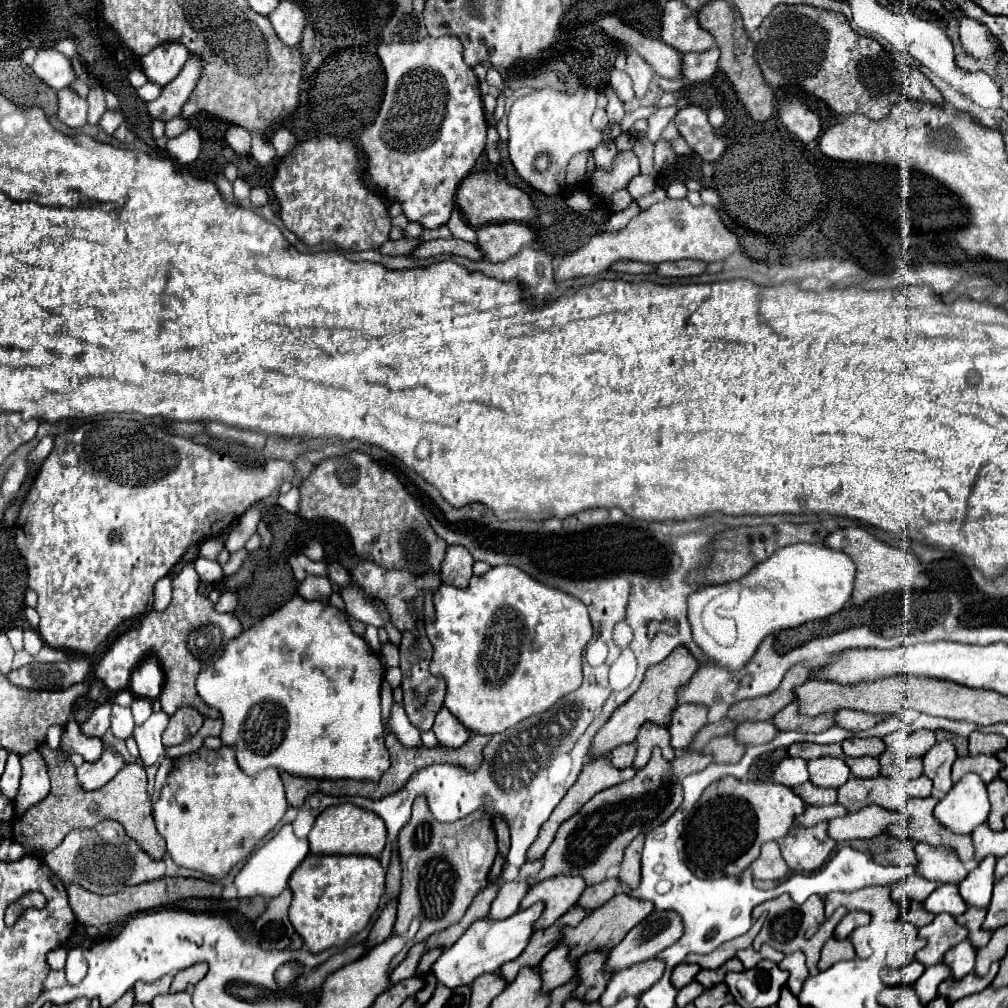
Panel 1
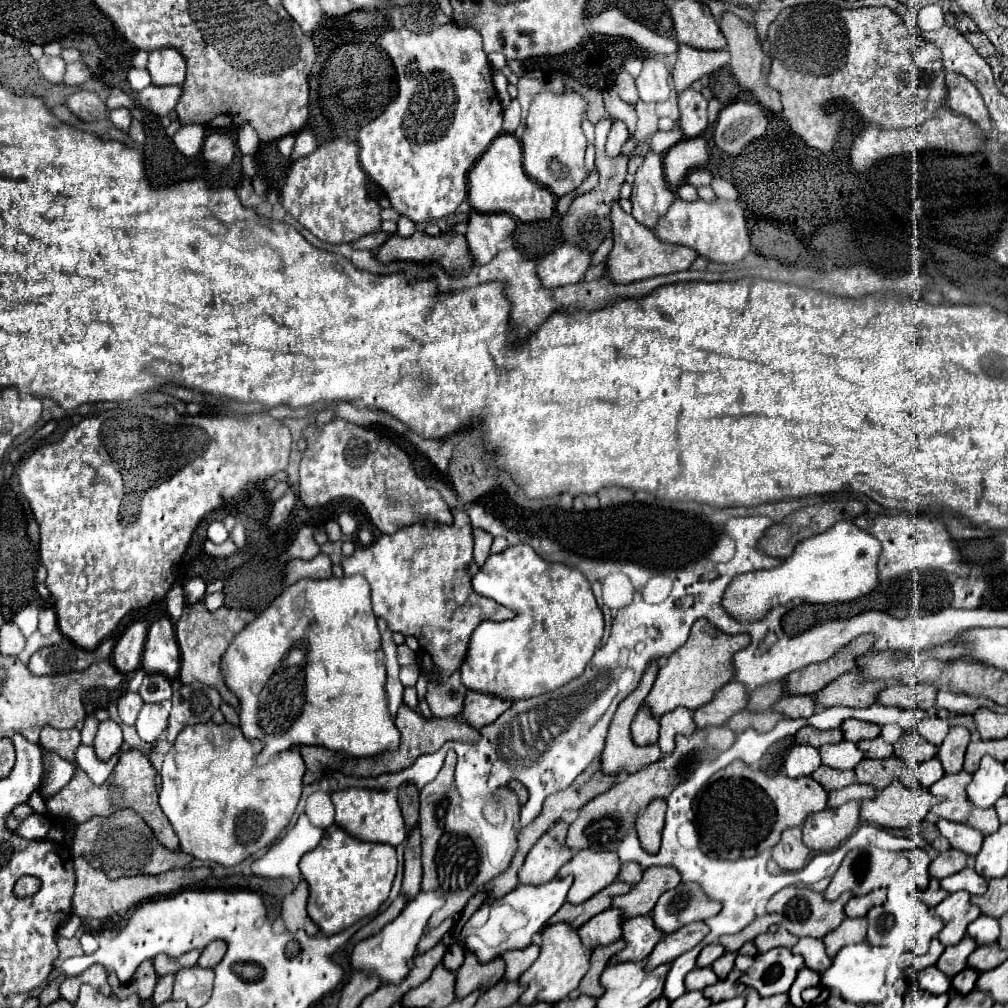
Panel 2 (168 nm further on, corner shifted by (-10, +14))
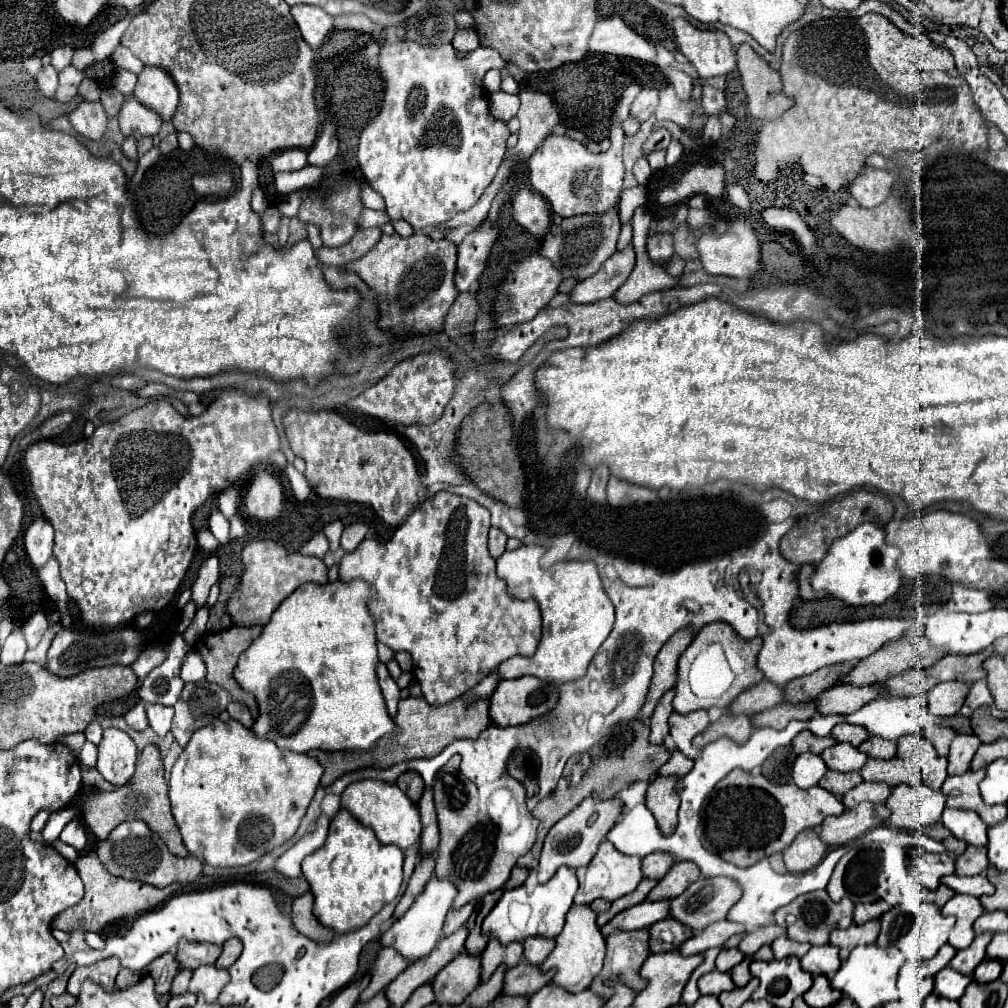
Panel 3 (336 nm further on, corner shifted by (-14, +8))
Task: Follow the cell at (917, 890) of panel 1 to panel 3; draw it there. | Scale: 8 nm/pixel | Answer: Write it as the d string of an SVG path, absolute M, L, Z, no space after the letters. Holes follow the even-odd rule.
M968 846L966 852L956 858L956 876L974 876L988 868L986 848L984 846Z

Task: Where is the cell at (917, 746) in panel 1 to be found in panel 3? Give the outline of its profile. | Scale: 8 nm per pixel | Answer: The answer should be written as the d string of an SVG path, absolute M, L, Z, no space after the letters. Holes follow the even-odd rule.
M934 724L934 726L930 726L930 728L924 730L924 736L934 744L936 752L940 756L948 756L948 748L950 748L950 742L956 736L956 732L952 728L948 728L948 726Z

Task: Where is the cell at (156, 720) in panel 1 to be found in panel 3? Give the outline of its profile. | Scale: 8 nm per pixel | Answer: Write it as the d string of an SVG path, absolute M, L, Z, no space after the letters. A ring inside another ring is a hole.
M146 704L146 714L148 714L150 728L158 736L166 736L170 732L174 708L168 708L168 706L162 706L162 704Z

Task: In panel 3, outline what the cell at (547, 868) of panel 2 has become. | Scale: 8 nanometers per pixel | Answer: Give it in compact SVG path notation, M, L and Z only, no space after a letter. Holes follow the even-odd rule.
M586 798L578 808L574 808L568 816L564 816L558 824L554 824L544 840L540 864L538 864L538 884L548 882L550 876L556 874L560 866L568 868L580 868L588 866L592 856L598 850L598 844L604 840L608 830L620 820L622 816L622 802L620 800L598 800L598 798Z

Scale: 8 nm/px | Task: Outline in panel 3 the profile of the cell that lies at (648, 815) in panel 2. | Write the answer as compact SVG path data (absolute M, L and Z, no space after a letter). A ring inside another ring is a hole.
M658 776L650 782L646 792L646 808L654 814L662 834L672 834L678 822L680 796L676 794L676 778Z

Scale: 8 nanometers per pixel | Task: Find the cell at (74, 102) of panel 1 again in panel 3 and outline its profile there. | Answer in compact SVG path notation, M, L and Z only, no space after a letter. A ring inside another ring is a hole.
M80 102L78 108L74 112L68 114L74 130L80 134L80 136L86 136L86 138L92 138L92 140L98 140L104 136L106 132L106 112L104 112L104 106L100 102Z

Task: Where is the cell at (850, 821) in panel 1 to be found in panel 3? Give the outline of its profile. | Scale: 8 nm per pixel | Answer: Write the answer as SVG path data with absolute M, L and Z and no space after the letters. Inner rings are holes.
M900 784L892 788L886 808L890 810L888 826L898 830L922 830L940 822L946 796L930 790L926 784Z

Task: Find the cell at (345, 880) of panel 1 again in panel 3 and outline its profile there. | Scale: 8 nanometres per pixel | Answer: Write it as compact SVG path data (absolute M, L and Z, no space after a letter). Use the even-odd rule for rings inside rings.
M340 810L332 822L326 844L302 862L302 874L314 894L314 916L338 934L362 928L378 910L394 902L402 886L404 852L396 846L380 844L374 832Z

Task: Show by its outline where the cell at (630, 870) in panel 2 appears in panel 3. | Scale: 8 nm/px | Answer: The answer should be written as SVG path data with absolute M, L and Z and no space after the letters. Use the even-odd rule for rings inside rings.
M648 854L646 858L642 858L642 876L650 880L660 880L672 864L674 860L666 858L666 854Z

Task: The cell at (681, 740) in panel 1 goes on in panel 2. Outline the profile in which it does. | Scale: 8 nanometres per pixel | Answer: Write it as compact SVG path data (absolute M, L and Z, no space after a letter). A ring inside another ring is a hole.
M730 682L714 694L712 702L708 702L706 706L702 706L694 712L694 720L696 720L698 728L720 726L726 720L730 720L730 716L734 712L744 710L746 704L748 704L746 688L740 682Z

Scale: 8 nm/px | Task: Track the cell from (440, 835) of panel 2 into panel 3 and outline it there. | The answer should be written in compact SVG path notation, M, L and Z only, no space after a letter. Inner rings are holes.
M454 756L450 758L450 762L436 774L436 780L434 780L434 804L436 804L436 814L438 814L438 828L440 828L440 844L438 844L438 850L436 850L436 868L434 868L434 876L436 878L448 878L456 890L458 890L458 896L452 904L452 908L460 908L462 904L468 904L468 902L478 902L482 900L486 894L490 892L496 892L498 888L502 888L510 876L510 870L516 866L516 860L520 856L524 856L530 846L534 844L534 838L536 838L536 828L538 828L538 820L526 810L526 790L520 782L516 782L514 778L510 780L510 792L514 794L516 802L518 802L518 810L520 810L520 826L512 832L512 834L502 834L490 820L488 816L484 816L480 810L478 810L478 790L476 786L460 772L460 758Z

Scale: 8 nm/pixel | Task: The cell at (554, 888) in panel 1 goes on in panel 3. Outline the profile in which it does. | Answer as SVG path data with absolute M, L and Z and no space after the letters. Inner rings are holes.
M604 840L600 844L596 856L592 858L592 862L588 866L578 868L576 870L576 876L578 876L578 882L580 882L580 888L578 888L576 896L574 896L574 904L590 904L596 898L616 900L616 898L620 898L624 894L630 894L638 886L638 882L642 880L640 858L626 856L626 854L618 852L612 842Z

